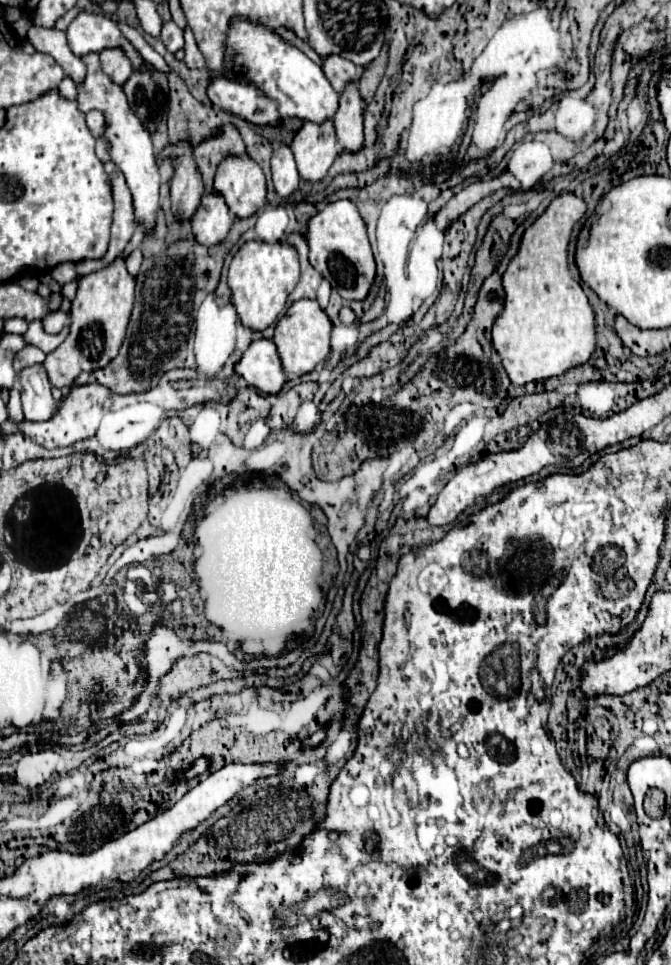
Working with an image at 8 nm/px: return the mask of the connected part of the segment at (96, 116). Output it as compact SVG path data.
M88 111L88 113L86 113L86 125L88 125L90 133L98 139L98 137L104 133L106 121L104 121L104 117L102 117L100 111Z

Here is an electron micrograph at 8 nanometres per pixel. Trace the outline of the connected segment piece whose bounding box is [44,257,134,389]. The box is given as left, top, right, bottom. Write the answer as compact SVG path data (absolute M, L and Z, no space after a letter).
M116 257L110 265L80 277L78 291L70 309L70 333L66 341L48 353L44 367L54 387L68 387L82 371L94 371L108 365L118 355L126 335L126 325L134 305L134 277L126 271L126 261Z

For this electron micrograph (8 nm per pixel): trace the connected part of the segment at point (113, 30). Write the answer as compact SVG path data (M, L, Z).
M82 11L78 13L72 23L66 29L68 37L68 47L76 55L86 55L86 53L100 53L104 47L116 47L120 45L126 55L130 57L134 67L144 67L144 59L134 51L134 47L128 43L128 39L120 33L118 25L104 13L88 13Z

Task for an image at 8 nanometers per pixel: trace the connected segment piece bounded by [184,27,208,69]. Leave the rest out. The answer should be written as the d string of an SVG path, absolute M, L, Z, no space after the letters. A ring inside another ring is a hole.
M184 27L184 39L186 39L186 45L184 45L184 51L186 51L184 61L186 61L186 65L188 65L190 69L208 69L208 67L206 67L206 59L204 59L204 55L198 51L196 41L194 41L194 35L192 35L192 31L190 31L188 27Z

